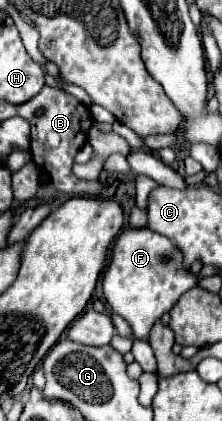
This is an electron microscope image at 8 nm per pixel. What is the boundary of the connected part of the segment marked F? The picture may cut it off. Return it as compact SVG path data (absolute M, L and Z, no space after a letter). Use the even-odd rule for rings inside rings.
M148 228L124 230L116 238L110 262L104 270L104 296L112 310L132 326L136 338L146 340L156 320L170 312L186 290L196 286L196 276L182 268L180 256L168 238Z

